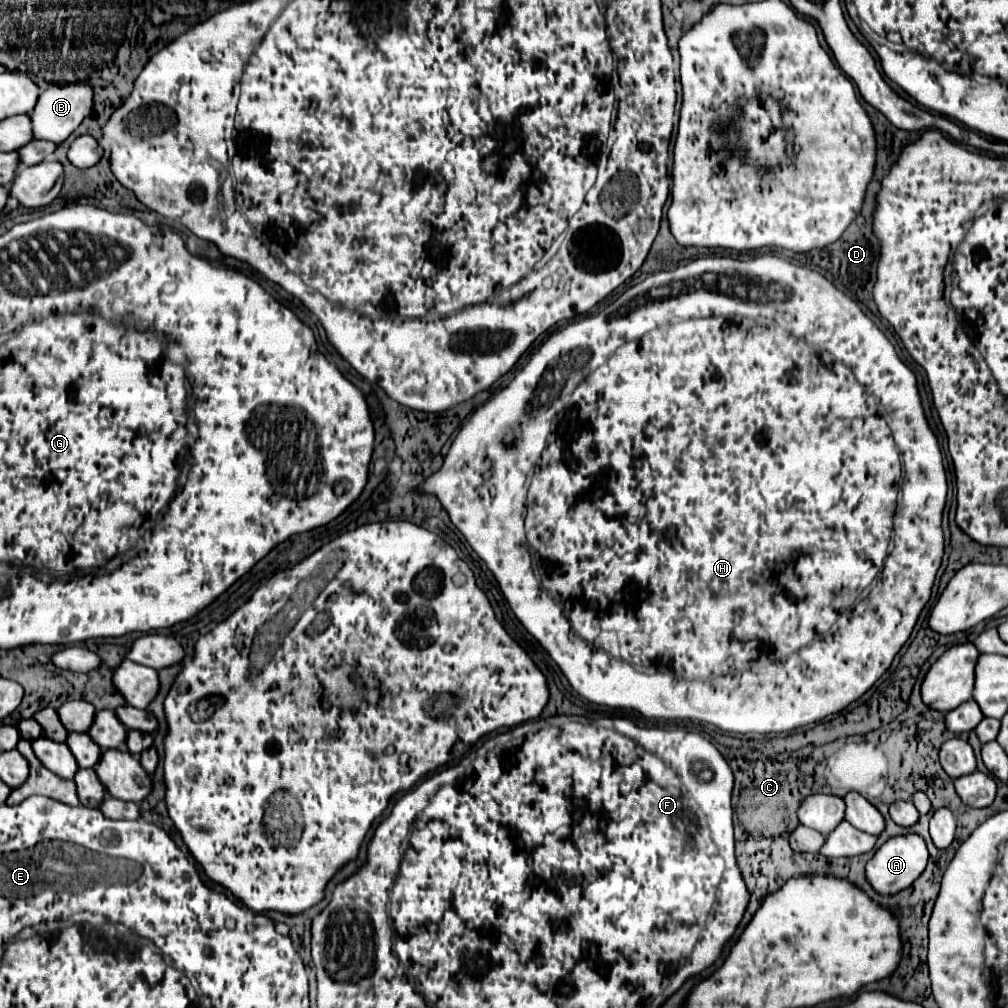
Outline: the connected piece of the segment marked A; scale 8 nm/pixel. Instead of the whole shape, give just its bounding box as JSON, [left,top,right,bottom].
[866,833,928,895]

